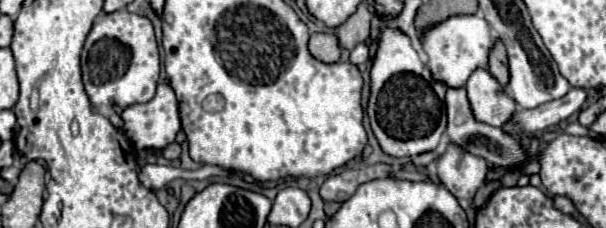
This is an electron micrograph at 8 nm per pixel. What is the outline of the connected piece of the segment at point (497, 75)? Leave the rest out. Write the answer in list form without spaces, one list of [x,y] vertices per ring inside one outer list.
[[[496,41],[494,49],[490,53],[490,73],[506,89],[506,85],[508,85],[508,57],[506,57],[506,49],[502,47],[500,41]]]

